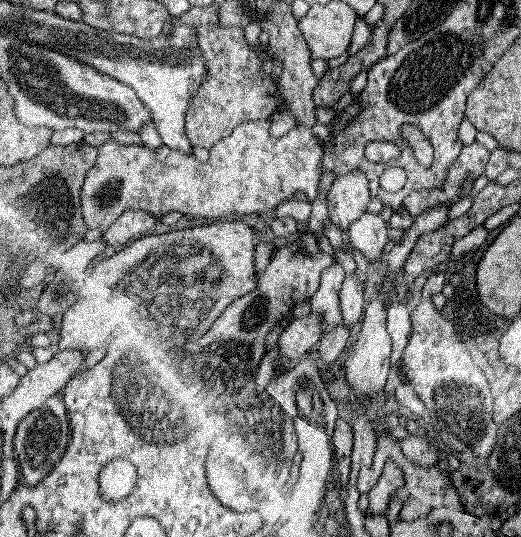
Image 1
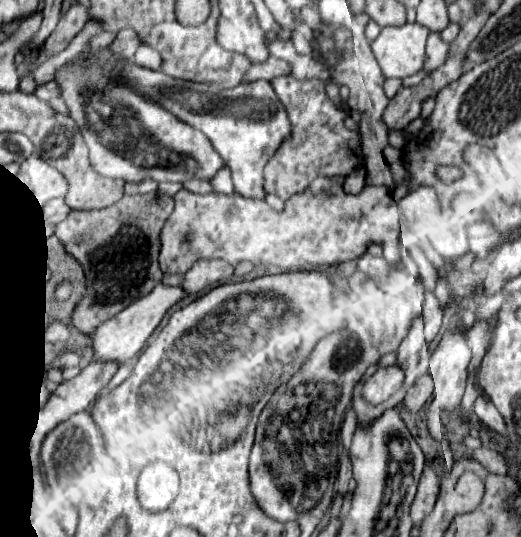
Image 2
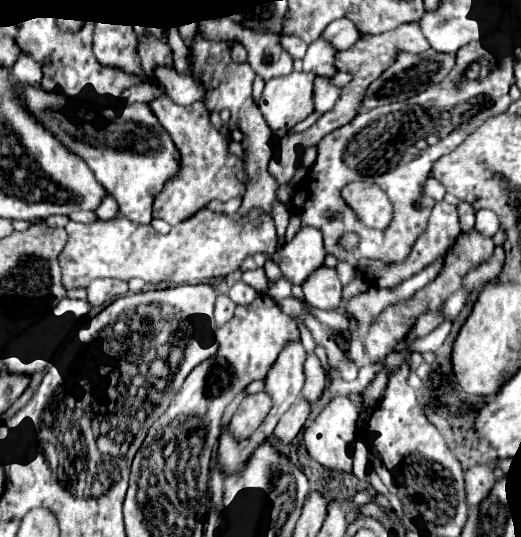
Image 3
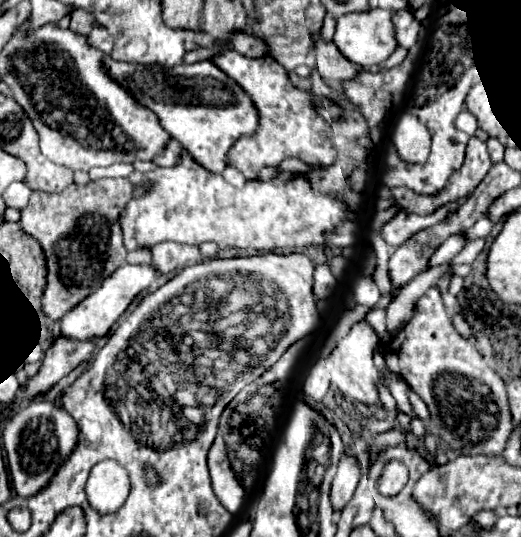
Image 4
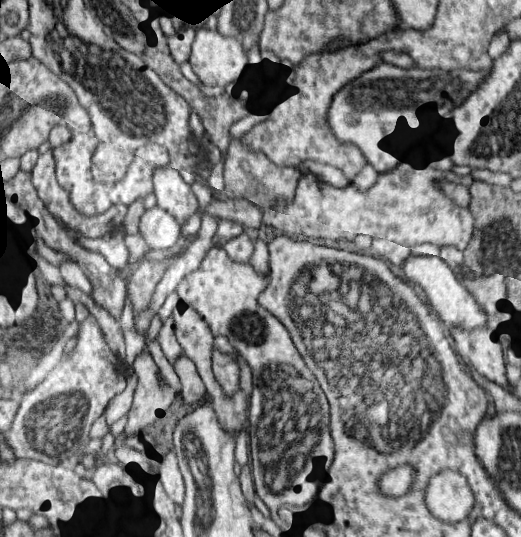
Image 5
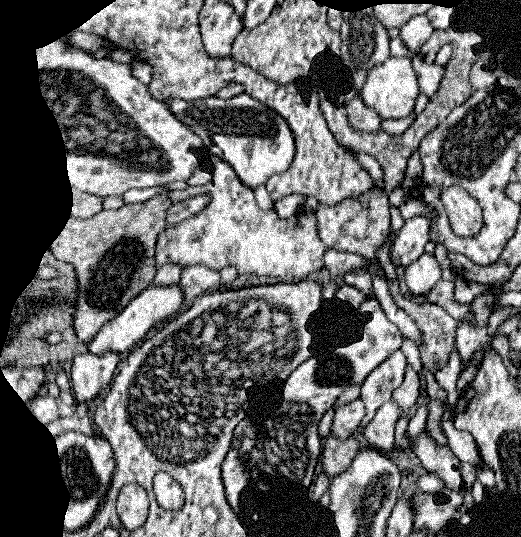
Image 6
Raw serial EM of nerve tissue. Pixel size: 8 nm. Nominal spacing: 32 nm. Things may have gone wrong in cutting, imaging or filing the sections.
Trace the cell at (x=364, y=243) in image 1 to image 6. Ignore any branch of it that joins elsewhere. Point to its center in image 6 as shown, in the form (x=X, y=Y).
(x=422, y=275)

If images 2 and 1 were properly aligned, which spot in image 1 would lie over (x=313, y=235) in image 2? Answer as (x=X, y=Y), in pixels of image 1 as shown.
(x=237, y=181)

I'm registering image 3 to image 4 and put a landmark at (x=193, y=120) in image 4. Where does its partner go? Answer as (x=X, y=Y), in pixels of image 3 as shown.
(x=123, y=169)

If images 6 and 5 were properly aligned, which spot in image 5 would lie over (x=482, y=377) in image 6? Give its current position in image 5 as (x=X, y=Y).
(x=102, y=344)

